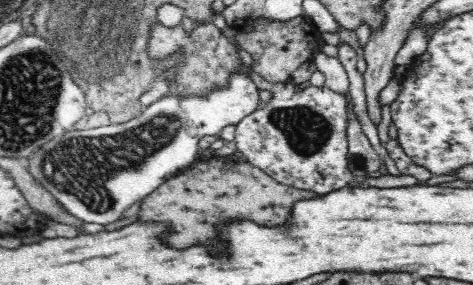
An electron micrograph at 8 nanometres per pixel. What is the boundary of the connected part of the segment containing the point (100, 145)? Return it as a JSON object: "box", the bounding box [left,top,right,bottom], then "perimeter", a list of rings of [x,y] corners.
{"box":[28,73,261,225],"perimeter":[[[231,73],[229,77],[229,83],[225,87],[217,87],[215,90],[211,90],[208,94],[204,96],[195,96],[195,94],[189,94],[188,96],[173,96],[171,94],[163,96],[161,99],[151,103],[141,112],[141,115],[133,117],[131,121],[126,121],[125,123],[119,124],[109,124],[101,127],[96,127],[95,129],[85,127],[83,130],[71,130],[70,132],[64,133],[58,138],[52,139],[51,141],[45,142],[39,149],[36,149],[30,156],[28,156],[29,173],[32,178],[40,185],[44,187],[58,203],[61,203],[61,207],[69,215],[77,217],[77,219],[83,219],[83,221],[89,221],[89,223],[99,223],[99,225],[105,225],[105,223],[111,223],[111,221],[117,221],[121,215],[123,215],[123,209],[129,209],[131,205],[135,205],[139,199],[147,197],[149,193],[153,193],[161,183],[165,183],[172,176],[176,176],[180,172],[183,172],[195,161],[197,157],[197,152],[201,150],[199,147],[199,139],[205,137],[205,135],[215,135],[227,127],[227,125],[238,124],[246,115],[253,113],[254,109],[257,109],[261,105],[259,99],[259,89],[256,84],[252,81],[252,76],[248,73]]]}

